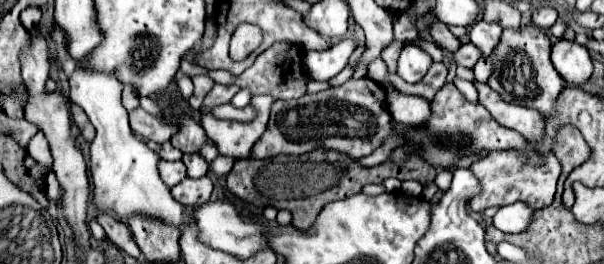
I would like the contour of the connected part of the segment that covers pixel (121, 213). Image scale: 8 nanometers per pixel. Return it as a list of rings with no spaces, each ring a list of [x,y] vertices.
[[[78,68],[72,76],[70,76],[70,102],[78,104],[84,108],[84,112],[88,114],[90,122],[96,128],[96,138],[90,144],[90,172],[92,172],[92,182],[94,182],[94,190],[92,190],[92,204],[96,206],[96,210],[102,212],[114,212],[118,218],[130,218],[130,216],[148,216],[148,218],[156,218],[156,220],[164,220],[166,224],[182,230],[186,226],[186,206],[176,202],[170,194],[170,188],[160,180],[158,176],[158,162],[160,156],[156,152],[152,152],[142,140],[138,140],[130,126],[128,126],[128,112],[120,102],[120,94],[122,94],[122,84],[116,80],[114,74],[102,74],[102,72],[90,72],[86,68]]]

